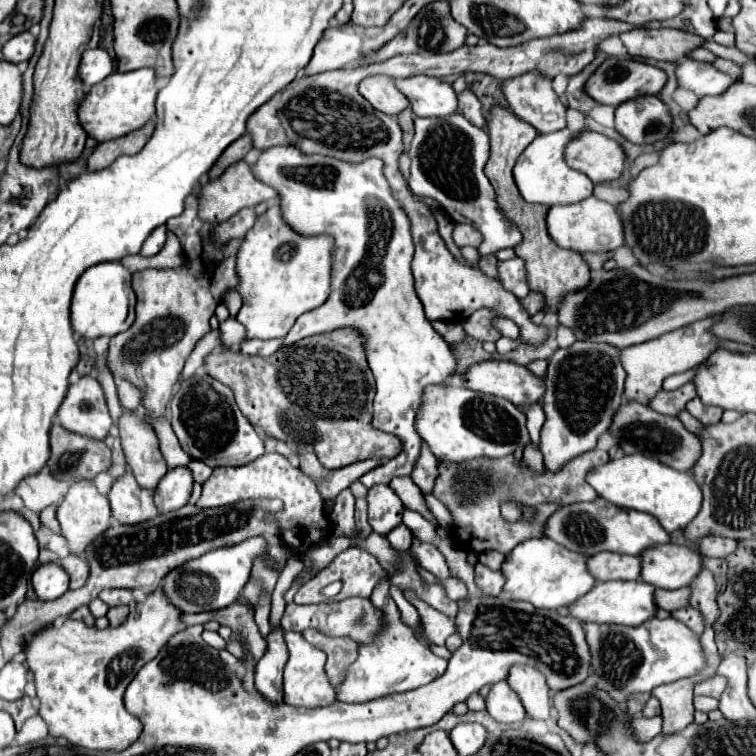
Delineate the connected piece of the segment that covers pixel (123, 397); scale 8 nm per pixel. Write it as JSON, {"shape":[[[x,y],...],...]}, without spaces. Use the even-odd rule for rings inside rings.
{"shape":[[[116,380],[116,388],[118,388],[118,398],[124,410],[134,412],[140,408],[140,392],[134,390],[134,386],[128,386],[128,382]]]}

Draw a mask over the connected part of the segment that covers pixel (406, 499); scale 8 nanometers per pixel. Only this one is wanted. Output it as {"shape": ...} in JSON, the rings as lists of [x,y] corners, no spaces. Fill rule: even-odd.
{"shape":[[[398,476],[398,478],[392,478],[390,488],[400,496],[400,500],[404,502],[404,506],[406,506],[406,508],[416,510],[416,512],[418,512],[418,514],[422,514],[426,520],[430,520],[434,526],[438,526],[436,518],[432,518],[430,510],[424,506],[424,500],[422,500],[420,488],[412,482],[412,478],[410,478],[410,476]]]}

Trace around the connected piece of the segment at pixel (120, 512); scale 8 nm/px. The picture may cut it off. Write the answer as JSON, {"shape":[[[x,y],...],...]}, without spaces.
{"shape":[[[130,474],[116,480],[108,498],[112,506],[112,516],[126,526],[146,522],[158,514],[158,508],[154,504],[154,492],[140,488]]]}

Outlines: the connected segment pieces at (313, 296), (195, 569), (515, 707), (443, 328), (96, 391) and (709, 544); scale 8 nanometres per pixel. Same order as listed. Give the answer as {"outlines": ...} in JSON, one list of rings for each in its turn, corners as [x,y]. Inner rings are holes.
{"outlines":[[[[278,206],[268,208],[262,216],[256,218],[256,224],[244,234],[236,254],[236,274],[238,274],[236,290],[242,296],[244,304],[236,318],[248,330],[246,338],[284,338],[294,326],[298,316],[326,302],[330,294],[330,252],[332,252],[332,238],[328,236],[304,238],[296,234],[280,218]]],[[[262,536],[248,538],[236,546],[226,546],[226,548],[216,548],[196,560],[186,562],[184,566],[172,570],[164,578],[164,592],[168,600],[178,606],[182,612],[208,612],[208,610],[220,610],[230,604],[234,604],[246,586],[250,578],[250,568],[254,560],[262,554],[266,554],[268,542]]],[[[500,680],[490,688],[490,694],[486,698],[486,708],[498,722],[504,724],[520,722],[526,716],[518,694],[510,688],[506,680]]],[[[432,322],[432,326],[444,336],[444,340],[446,342],[460,342],[466,334],[464,334],[464,330],[462,330],[462,324],[458,324],[458,322]]],[[[82,376],[78,382],[70,384],[68,394],[56,414],[56,422],[68,432],[104,440],[114,422],[98,380],[92,376]]],[[[706,536],[700,540],[700,554],[708,558],[726,558],[736,550],[738,542],[722,536]]]]}

